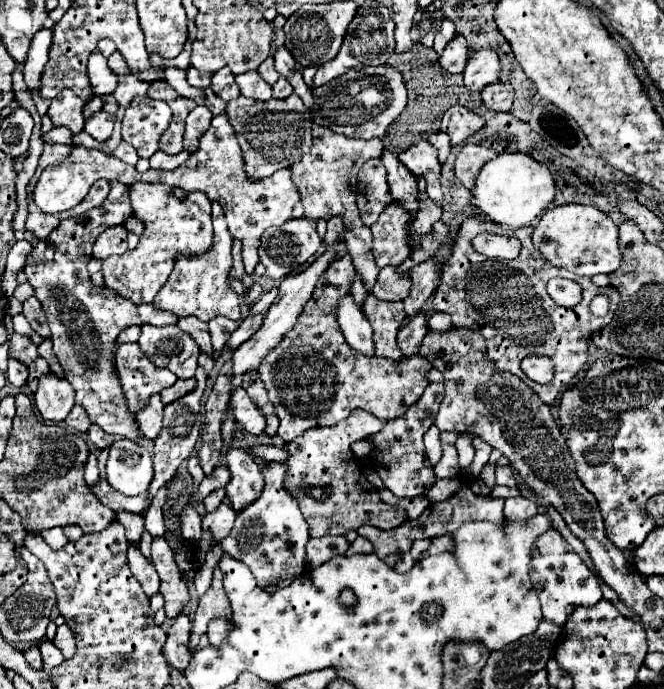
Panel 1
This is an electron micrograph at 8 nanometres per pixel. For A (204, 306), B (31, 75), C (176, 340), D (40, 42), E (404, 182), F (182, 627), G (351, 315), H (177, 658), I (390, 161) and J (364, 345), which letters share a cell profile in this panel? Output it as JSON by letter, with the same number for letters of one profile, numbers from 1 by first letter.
{"A":1,"B":2,"C":3,"D":2,"E":4,"F":5,"G":6,"H":5,"I":4,"J":6}

